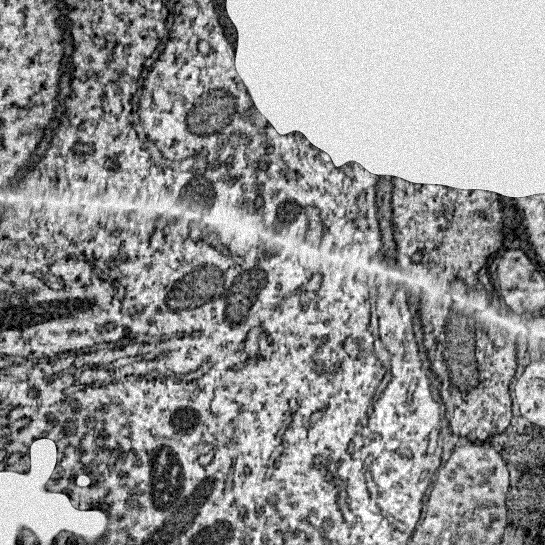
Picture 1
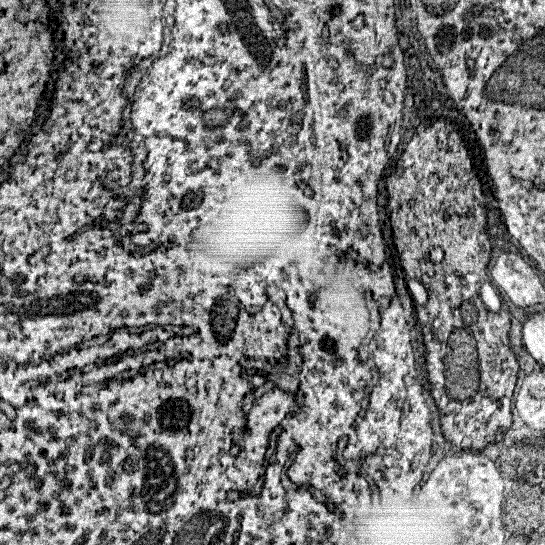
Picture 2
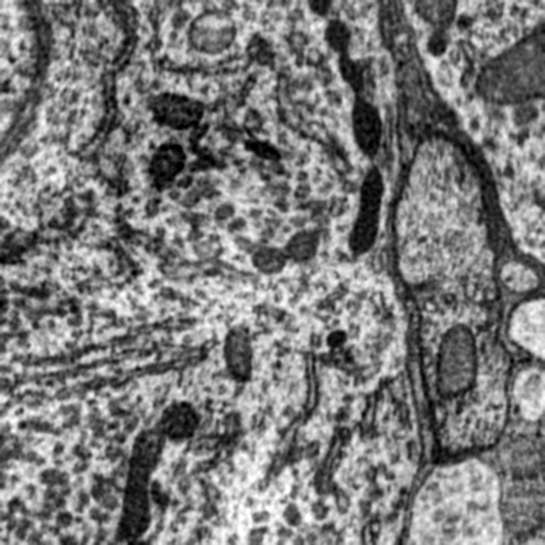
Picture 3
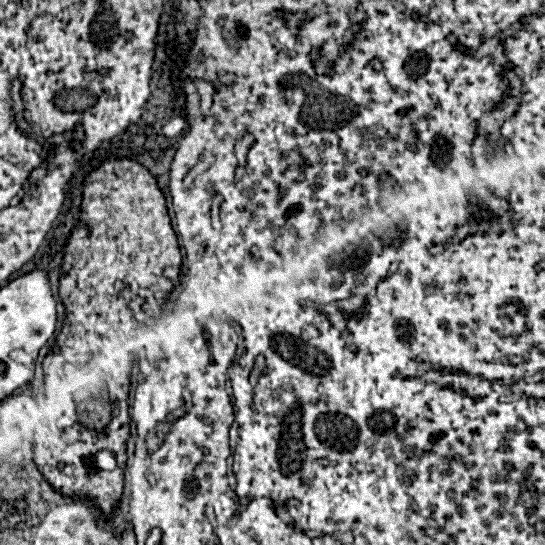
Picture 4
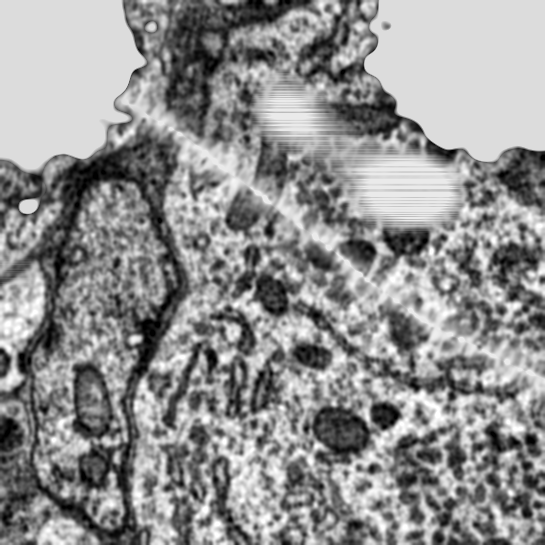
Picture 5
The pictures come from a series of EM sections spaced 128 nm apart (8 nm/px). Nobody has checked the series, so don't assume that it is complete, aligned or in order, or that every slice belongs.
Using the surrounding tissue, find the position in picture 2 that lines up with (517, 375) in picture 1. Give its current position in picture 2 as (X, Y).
(518, 376)

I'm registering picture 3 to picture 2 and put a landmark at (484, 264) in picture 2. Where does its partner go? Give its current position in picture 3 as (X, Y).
(491, 268)

